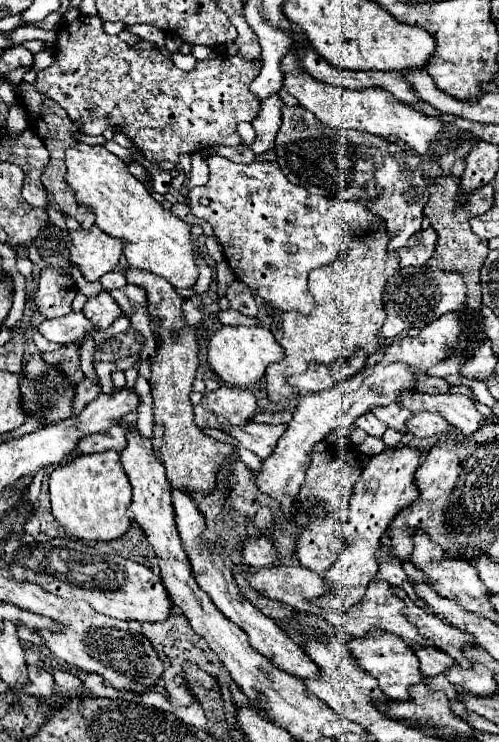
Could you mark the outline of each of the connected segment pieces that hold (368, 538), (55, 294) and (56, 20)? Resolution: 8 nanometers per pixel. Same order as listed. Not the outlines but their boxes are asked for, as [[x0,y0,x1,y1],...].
[[316,446,420,612],[34,270,76,318],[31,12,62,30]]

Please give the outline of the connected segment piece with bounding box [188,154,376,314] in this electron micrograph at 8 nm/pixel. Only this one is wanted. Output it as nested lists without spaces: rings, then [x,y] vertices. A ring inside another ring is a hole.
[[[212,156],[208,160],[210,166],[210,180],[204,186],[196,186],[190,192],[190,212],[196,218],[206,220],[214,236],[218,238],[224,258],[238,280],[242,280],[252,292],[262,296],[266,302],[274,304],[282,312],[302,312],[310,314],[314,308],[314,298],[308,290],[308,272],[328,262],[336,260],[336,254],[346,250],[344,232],[352,236],[360,236],[364,230],[376,228],[376,216],[368,212],[360,202],[346,202],[346,200],[332,200],[324,196],[314,196],[302,186],[292,184],[284,172],[280,170],[278,162],[250,162],[250,164],[234,164],[222,156]],[[208,196],[212,202],[210,206],[202,206],[198,200]]]

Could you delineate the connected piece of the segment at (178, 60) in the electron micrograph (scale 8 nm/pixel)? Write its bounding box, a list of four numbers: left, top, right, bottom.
[172,52,198,70]

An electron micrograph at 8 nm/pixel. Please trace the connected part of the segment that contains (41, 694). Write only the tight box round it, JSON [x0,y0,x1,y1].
[24,664,54,700]

